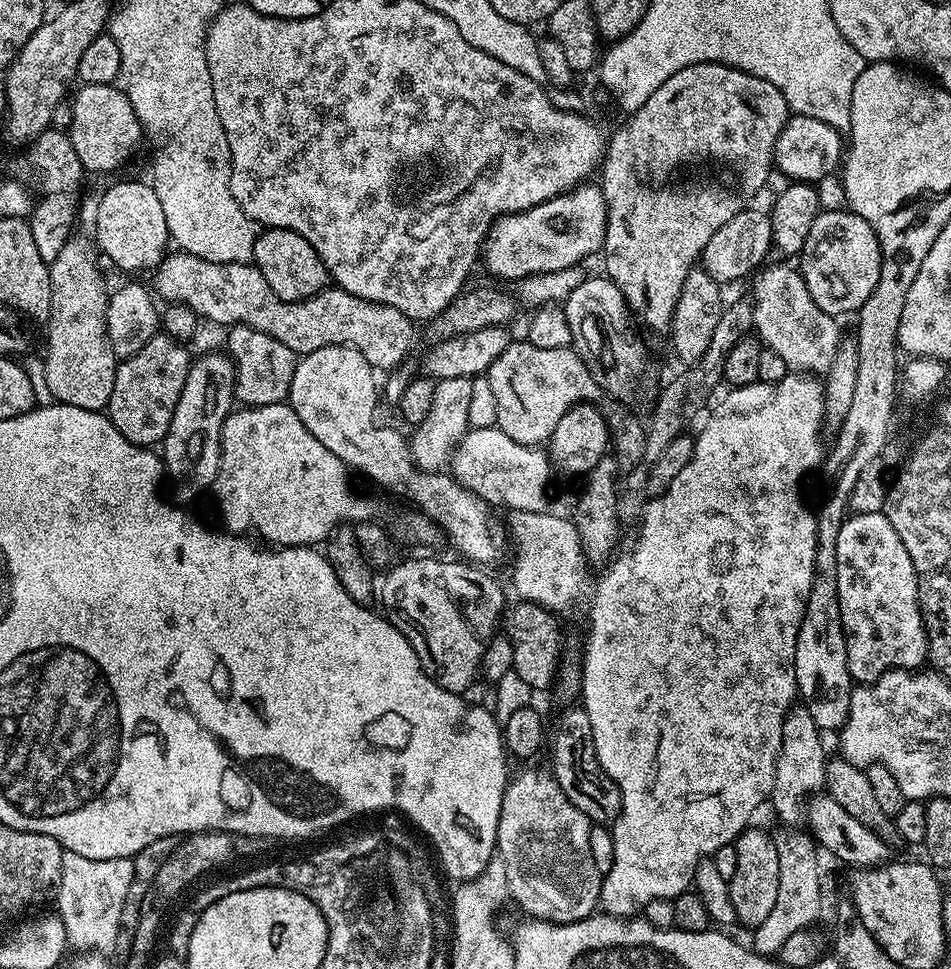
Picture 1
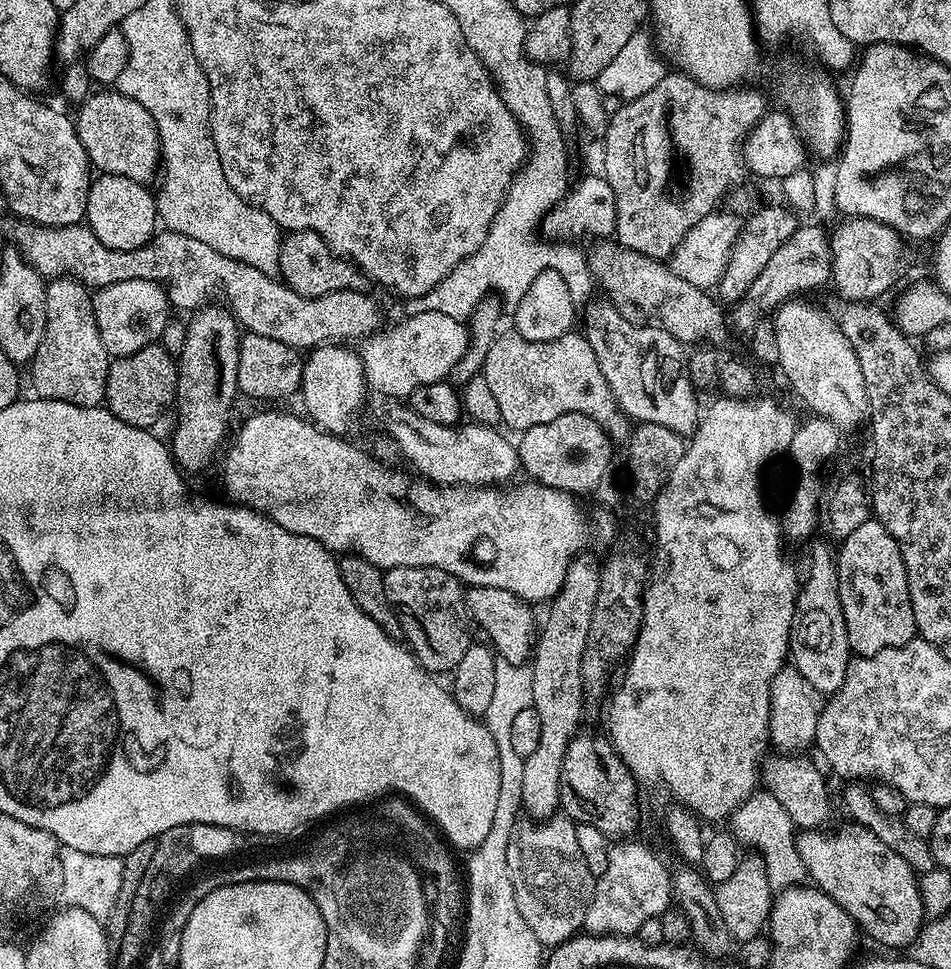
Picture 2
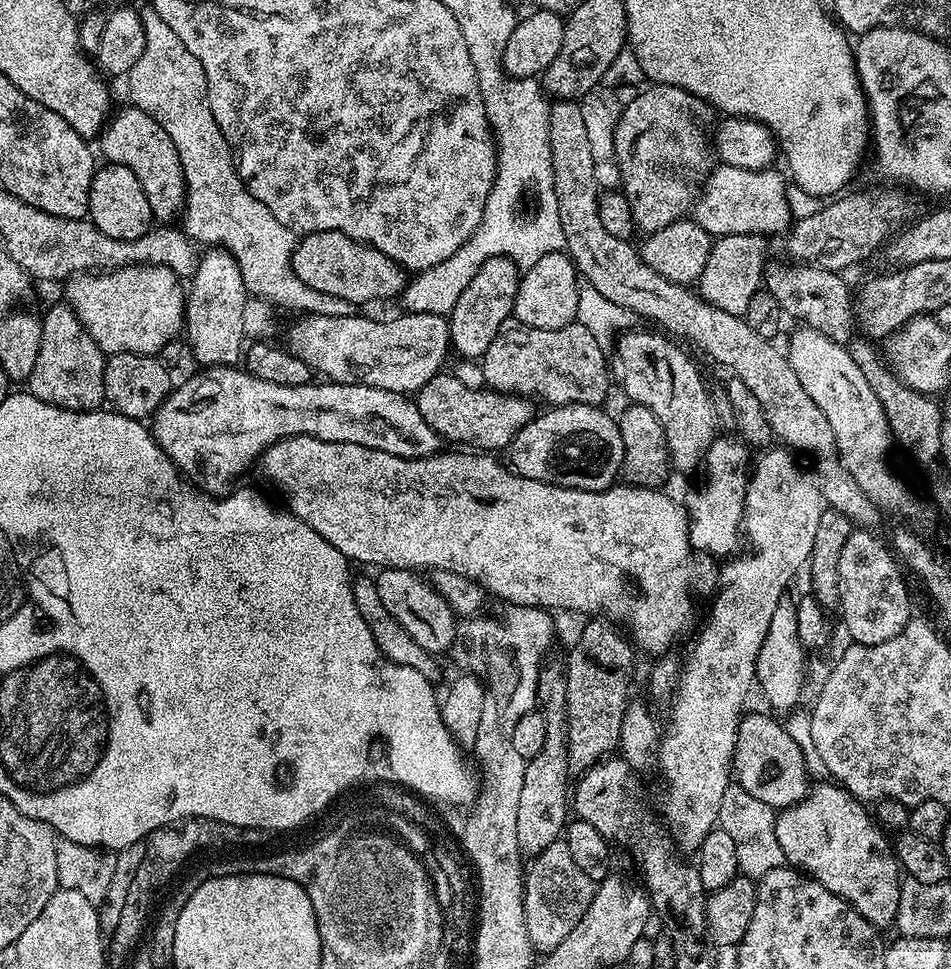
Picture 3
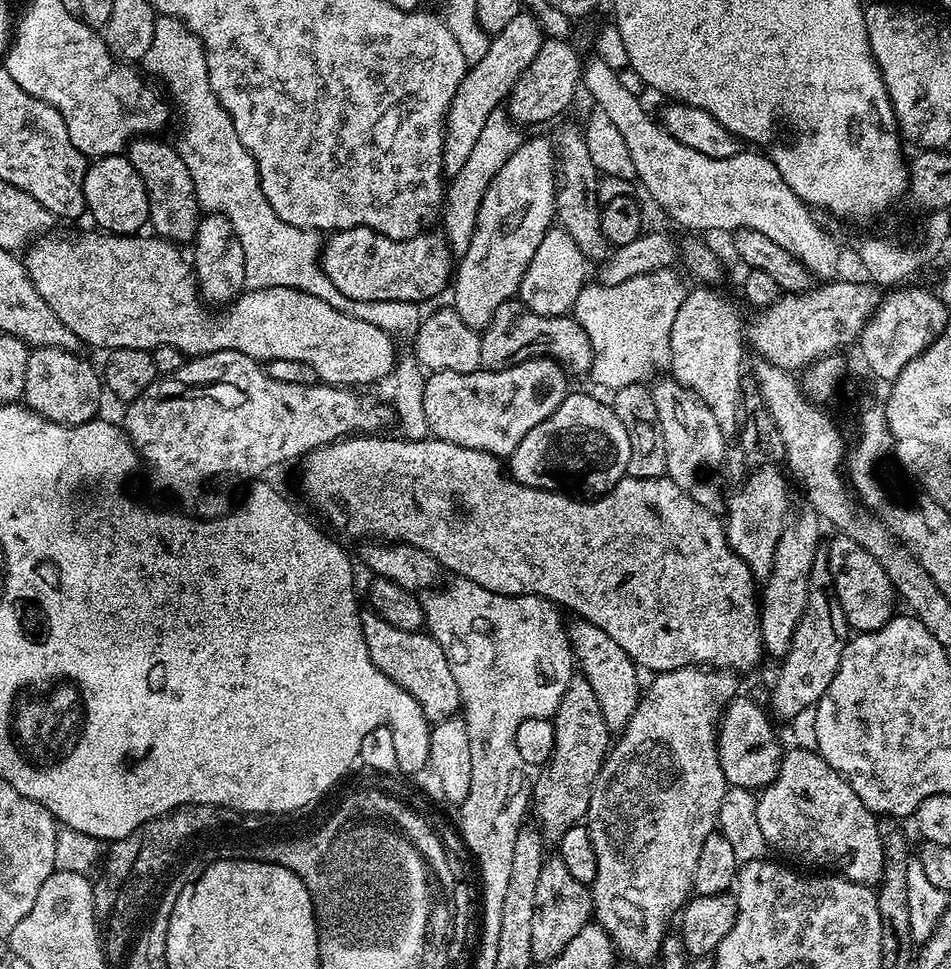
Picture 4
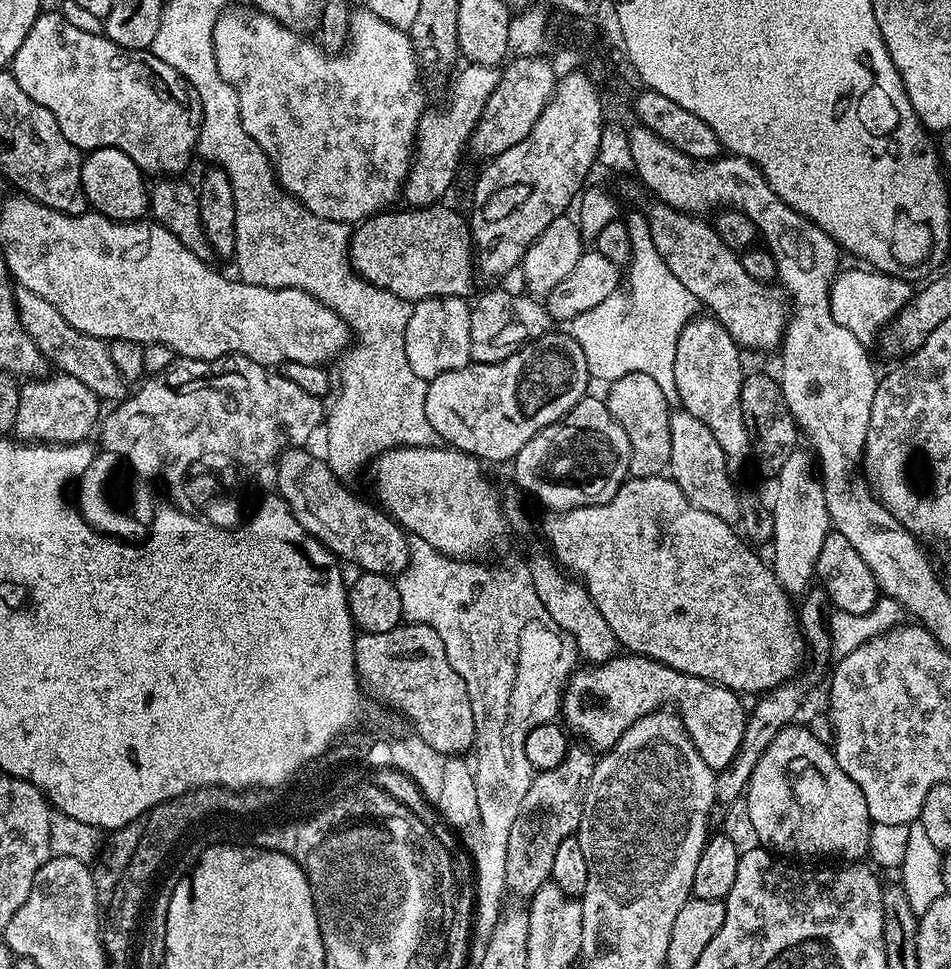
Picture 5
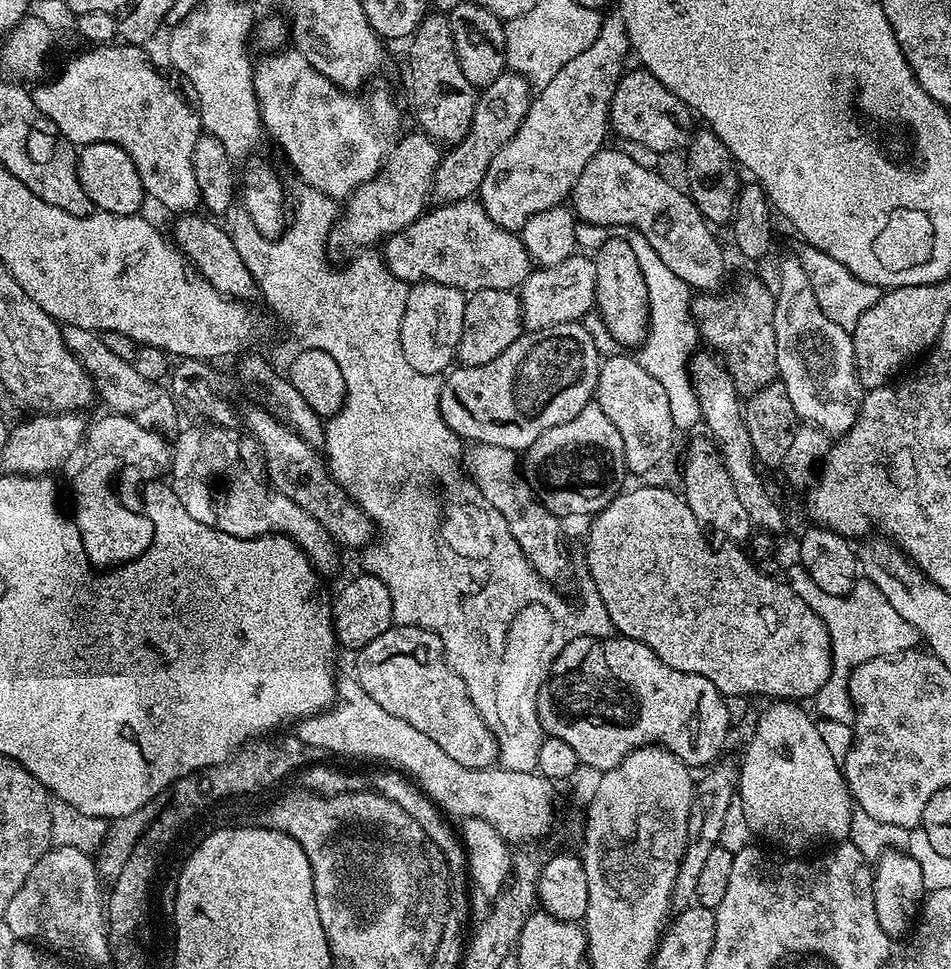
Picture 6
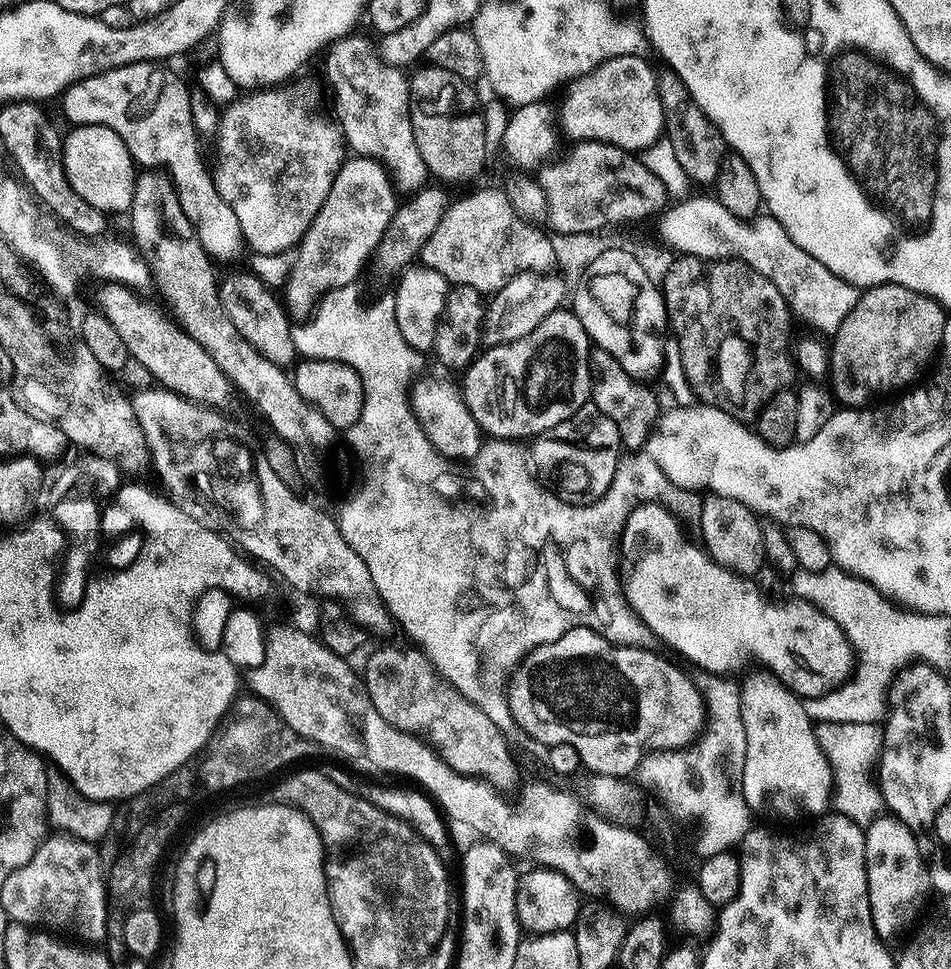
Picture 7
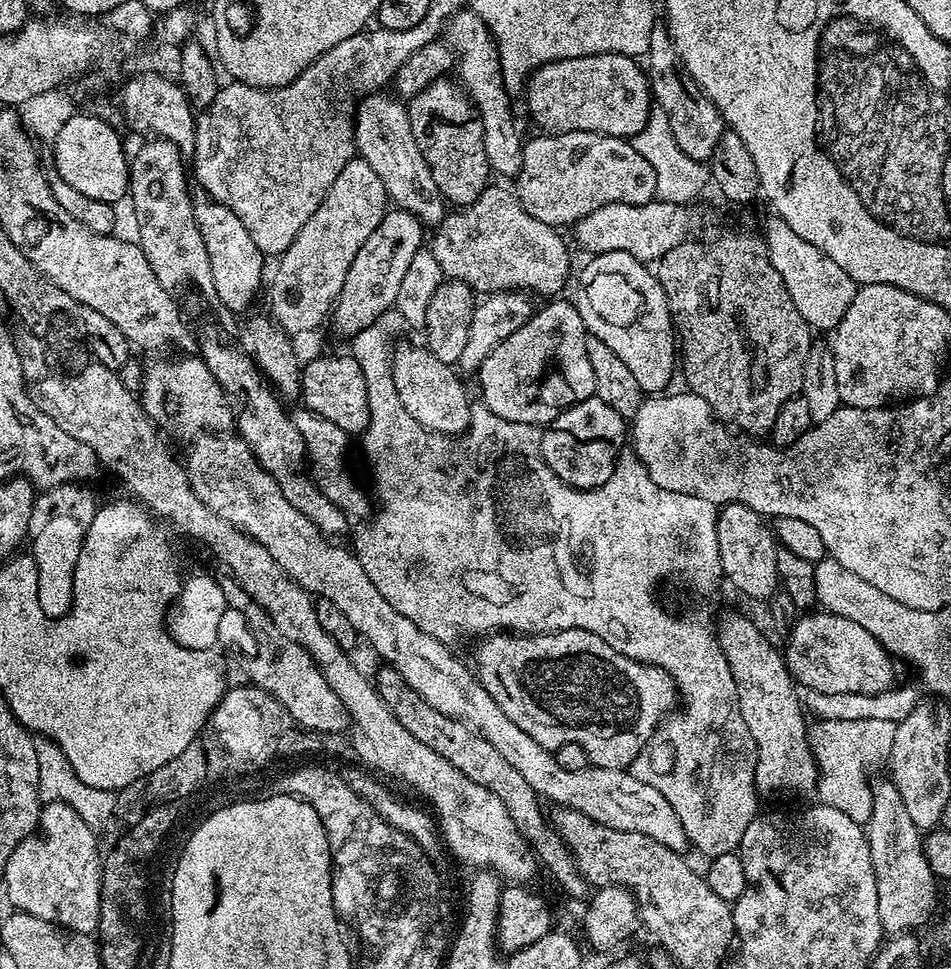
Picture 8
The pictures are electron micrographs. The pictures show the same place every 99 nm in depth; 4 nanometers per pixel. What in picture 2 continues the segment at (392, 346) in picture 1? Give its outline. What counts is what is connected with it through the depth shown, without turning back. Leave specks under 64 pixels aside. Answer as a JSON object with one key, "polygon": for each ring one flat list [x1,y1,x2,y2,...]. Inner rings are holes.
{"polygon":[[17,221,12,230,13,243,28,262,45,278,71,278,87,284,89,289,99,290,114,282,134,282,145,280,154,282,164,289,169,305,176,308,192,308,199,310,213,299,216,288,224,291,227,307,236,318,241,329,263,334,265,338,278,338,278,342,286,342,286,346,297,350,313,350,329,342,363,341,381,327,380,308,371,300,368,292,342,290,321,296,303,296,293,288,281,282,276,276,267,276,262,270,254,270,254,266,246,266,246,262,238,262,234,258,226,258,226,254,218,254,218,250,210,250,206,242,198,242,198,238,190,238,181,232,167,230,157,231,152,239,147,240,138,250,110,250,110,246,102,246,92,229,83,223,62,226,61,228,42,228,38,224]]}

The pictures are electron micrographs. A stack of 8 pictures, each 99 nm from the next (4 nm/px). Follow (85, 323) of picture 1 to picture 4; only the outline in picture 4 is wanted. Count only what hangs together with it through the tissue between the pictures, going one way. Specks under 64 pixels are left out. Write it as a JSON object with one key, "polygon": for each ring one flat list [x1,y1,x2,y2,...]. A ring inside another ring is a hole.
{"polygon":[[34,348,30,351,30,362,26,370,26,390,23,403,31,412,37,412,55,424,85,424,88,420,97,419,102,393,102,376,88,360,83,360,76,352,67,352,61,348]]}

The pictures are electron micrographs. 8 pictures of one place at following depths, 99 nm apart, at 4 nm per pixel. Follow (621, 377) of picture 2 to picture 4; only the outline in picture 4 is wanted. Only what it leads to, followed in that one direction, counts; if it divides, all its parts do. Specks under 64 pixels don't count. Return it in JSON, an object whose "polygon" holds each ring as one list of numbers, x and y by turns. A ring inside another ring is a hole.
{"polygon":[[657,379,651,385,654,398,654,410,658,410,660,433,666,446,666,476,672,480,694,502,717,514,726,508,726,491,720,481,720,467,724,464,724,444,726,437,718,430,718,422,714,422,714,414,698,394,694,394,686,386,676,380]]}

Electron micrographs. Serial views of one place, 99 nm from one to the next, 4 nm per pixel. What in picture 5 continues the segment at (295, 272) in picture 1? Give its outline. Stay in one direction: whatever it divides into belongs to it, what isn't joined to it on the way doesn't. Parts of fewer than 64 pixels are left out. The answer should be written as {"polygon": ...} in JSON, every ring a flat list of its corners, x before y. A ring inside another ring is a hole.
{"polygon":[[444,202,425,204,408,210,412,212,385,210,359,221,351,229,348,241,348,258,352,262,352,269,366,282,390,294,398,294,398,298,409,302,424,300,428,296,471,297,472,283,478,279,478,272,474,267,474,243,469,221,446,205]]}

